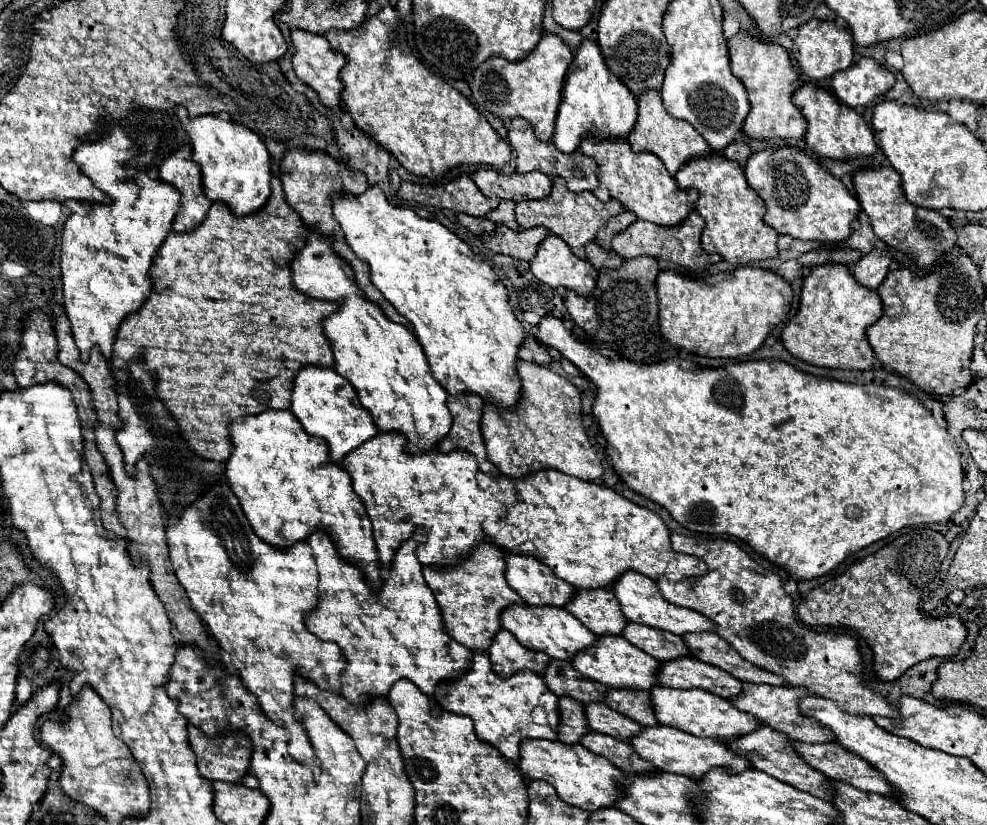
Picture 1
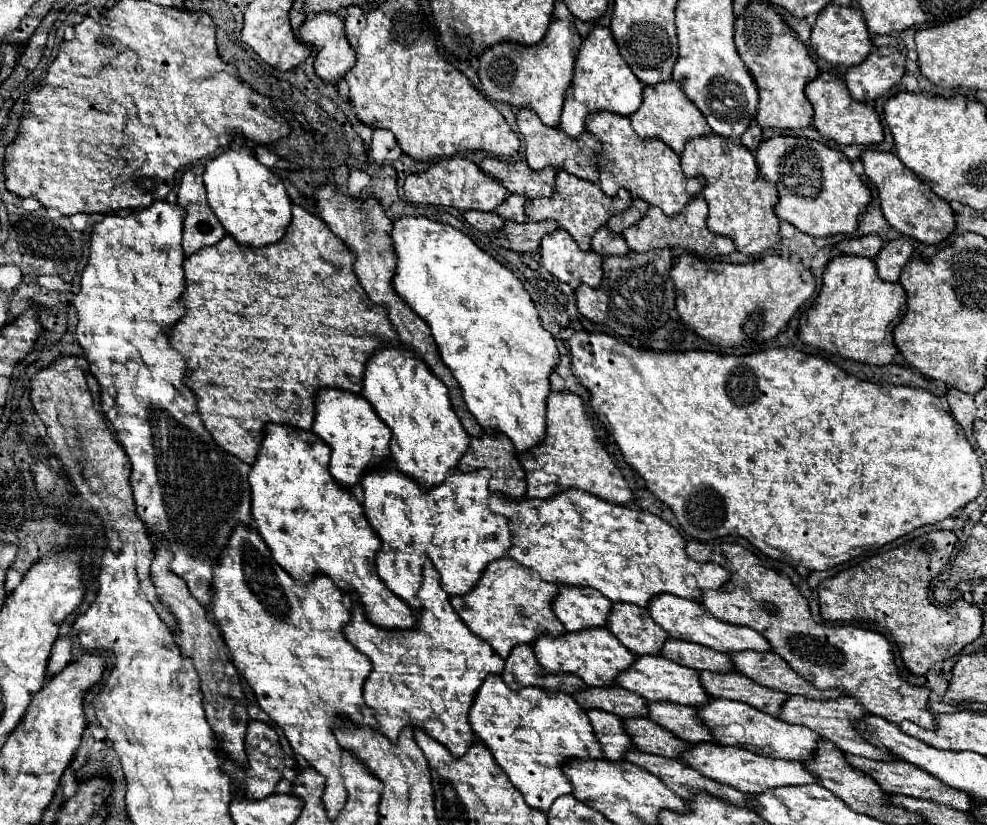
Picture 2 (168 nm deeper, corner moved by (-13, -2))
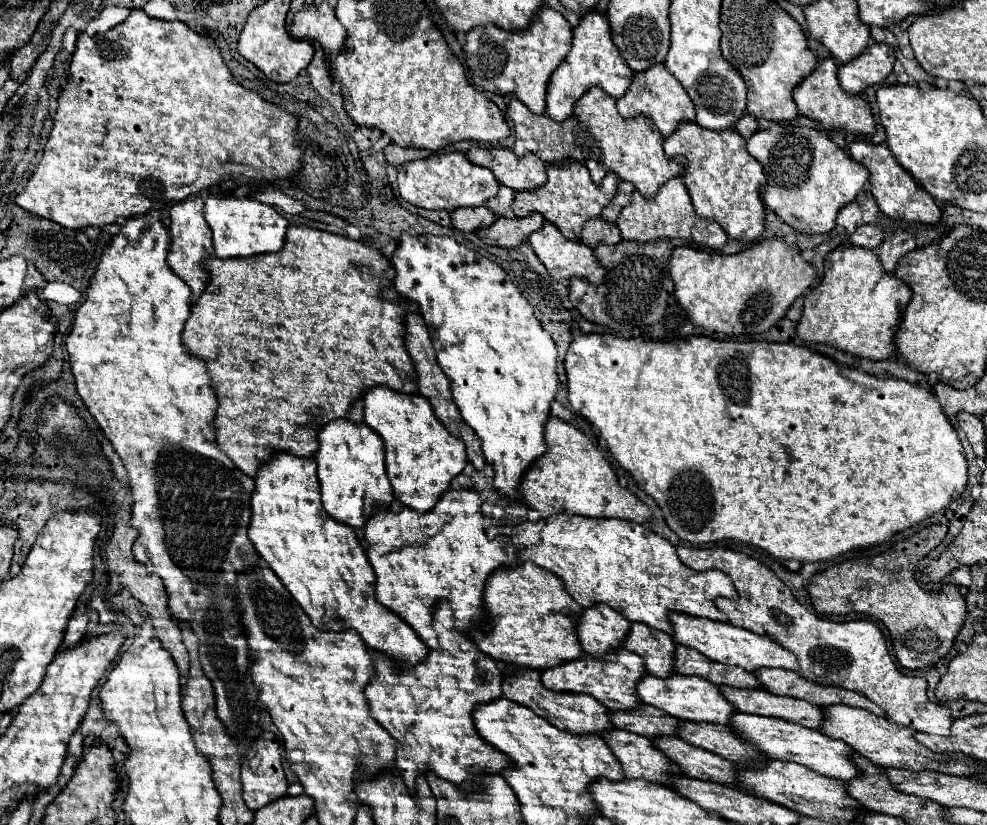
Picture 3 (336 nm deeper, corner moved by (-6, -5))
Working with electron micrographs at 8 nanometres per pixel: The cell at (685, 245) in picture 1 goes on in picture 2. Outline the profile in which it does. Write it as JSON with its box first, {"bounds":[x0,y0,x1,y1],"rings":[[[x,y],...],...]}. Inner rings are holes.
{"bounds":[622,197,736,259],"rings":[[[692,197],[688,201],[688,205],[678,215],[672,215],[672,217],[664,215],[662,209],[650,205],[646,215],[636,225],[630,225],[628,229],[624,229],[622,235],[626,237],[626,243],[632,251],[650,251],[650,249],[658,249],[658,247],[672,247],[672,249],[680,247],[698,257],[706,257],[706,259],[714,259],[716,255],[732,253],[736,247],[730,241],[730,237],[710,233],[706,227],[706,217],[708,217],[708,205],[702,197]]]}

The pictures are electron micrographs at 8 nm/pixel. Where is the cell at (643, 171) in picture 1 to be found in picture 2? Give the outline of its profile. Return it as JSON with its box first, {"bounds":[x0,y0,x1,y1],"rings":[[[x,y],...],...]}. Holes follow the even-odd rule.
{"bounds":[586,113,704,215],"rings":[[[592,113],[586,121],[586,129],[600,141],[600,189],[614,197],[618,189],[630,191],[632,197],[640,197],[650,205],[660,207],[666,215],[676,215],[682,211],[682,205],[688,205],[688,201],[702,193],[704,183],[698,177],[686,177],[680,167],[680,157],[664,145],[664,141],[658,141],[658,137],[652,137],[650,141],[642,141],[628,117],[622,117],[618,113]]]}

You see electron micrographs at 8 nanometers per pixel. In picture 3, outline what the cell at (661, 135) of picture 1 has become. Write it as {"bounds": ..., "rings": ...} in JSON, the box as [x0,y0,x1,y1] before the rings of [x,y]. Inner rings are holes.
{"bounds":[617,64,695,138],"rings":[[[663,64],[651,66],[647,72],[637,72],[625,96],[617,102],[617,108],[625,120],[639,116],[651,120],[657,126],[657,130],[663,134],[663,138],[671,136],[683,122],[695,122],[695,106],[691,98],[677,82],[677,78],[667,72]]]}

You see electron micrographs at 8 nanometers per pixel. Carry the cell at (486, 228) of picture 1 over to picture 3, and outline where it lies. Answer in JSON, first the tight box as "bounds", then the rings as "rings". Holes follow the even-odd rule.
{"bounds":[451,206,495,232],"rings":[[[485,206],[457,208],[455,212],[451,212],[451,220],[453,220],[453,226],[461,232],[475,232],[491,226],[495,222],[495,214]]]}

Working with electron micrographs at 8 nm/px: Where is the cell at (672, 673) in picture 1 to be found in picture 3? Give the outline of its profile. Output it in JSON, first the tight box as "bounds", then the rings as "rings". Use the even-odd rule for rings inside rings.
{"bounds":[719,686,823,728],"rings":[[[719,686],[719,692],[739,712],[757,714],[757,716],[775,716],[781,720],[799,722],[807,728],[819,728],[823,720],[819,706],[791,696],[775,696],[763,688]]]}

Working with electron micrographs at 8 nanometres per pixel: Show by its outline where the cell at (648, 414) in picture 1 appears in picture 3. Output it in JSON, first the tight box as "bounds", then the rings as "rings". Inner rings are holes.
{"bounds":[565,334,967,562],"rings":[[[581,334],[573,338],[565,354],[565,370],[571,408],[599,430],[613,458],[635,478],[637,486],[659,504],[667,526],[681,540],[691,544],[731,538],[767,550],[777,562],[825,562],[849,550],[887,542],[895,534],[921,524],[935,512],[941,512],[951,502],[959,500],[967,486],[967,460],[961,440],[933,392],[905,380],[877,378],[861,370],[839,366],[807,346],[779,342],[719,342],[707,336],[691,336],[673,342],[645,342],[643,338],[619,338],[613,334]]]}

